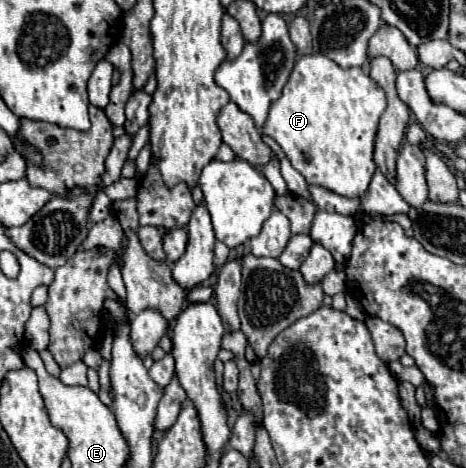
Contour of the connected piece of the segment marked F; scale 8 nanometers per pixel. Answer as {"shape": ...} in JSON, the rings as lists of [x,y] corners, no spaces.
{"shape":[[[304,55],[296,61],[282,95],[270,105],[264,133],[270,135],[286,153],[292,167],[306,179],[308,185],[318,185],[342,197],[366,195],[370,179],[376,171],[372,151],[378,129],[378,119],[386,109],[384,91],[360,67],[340,69],[324,55]]]}

